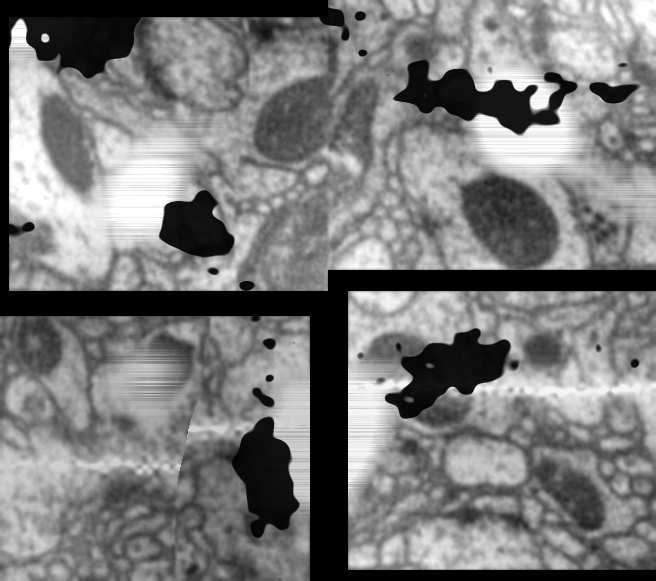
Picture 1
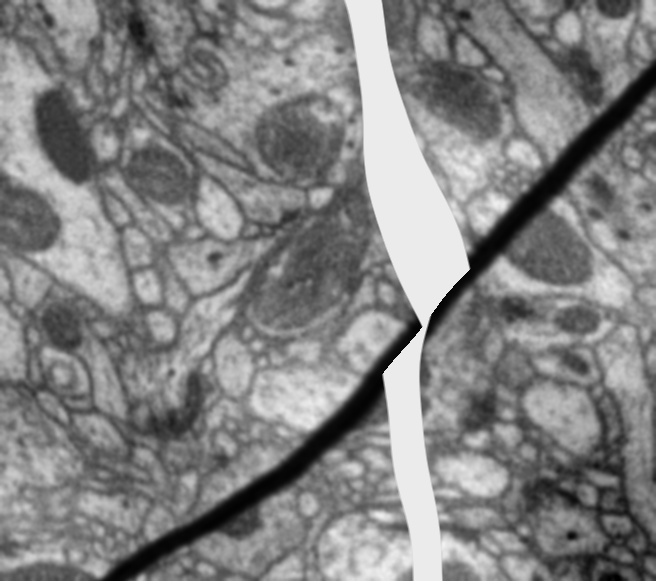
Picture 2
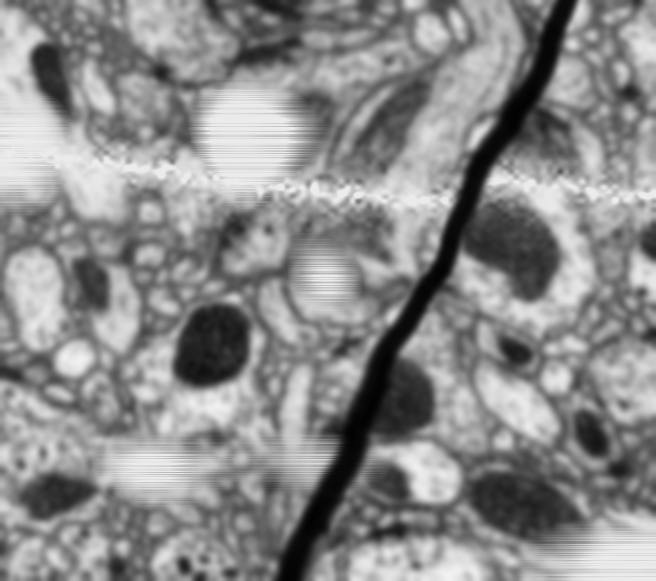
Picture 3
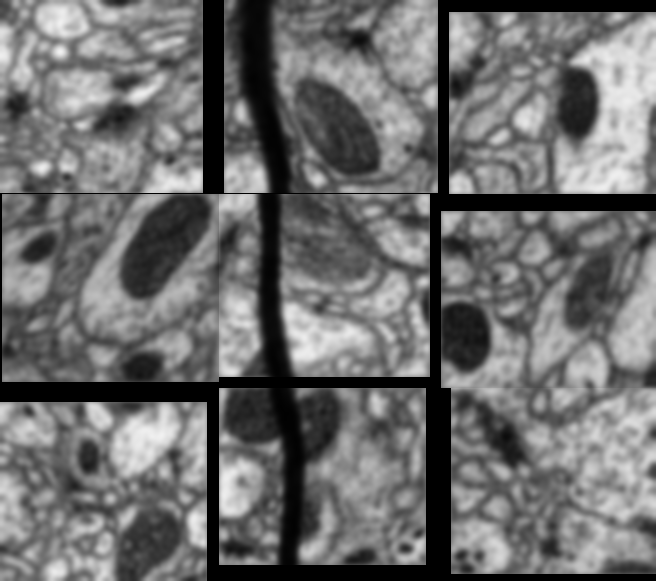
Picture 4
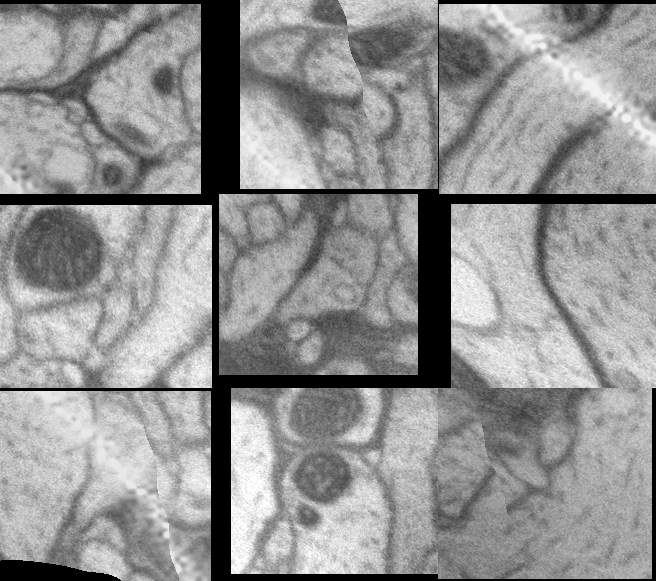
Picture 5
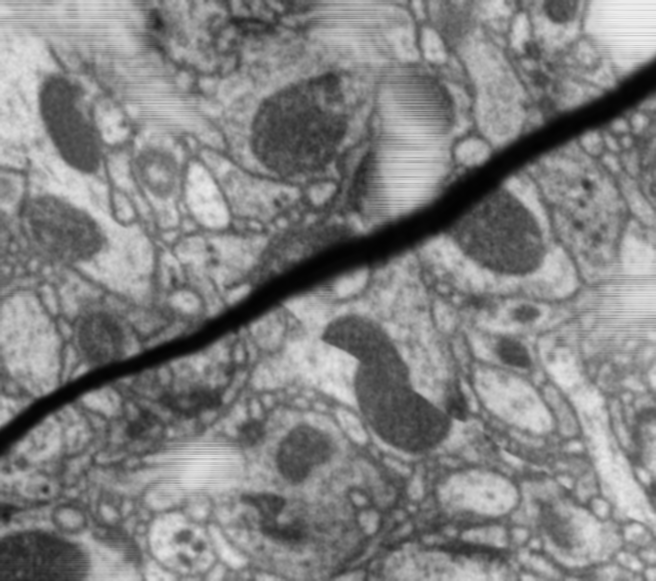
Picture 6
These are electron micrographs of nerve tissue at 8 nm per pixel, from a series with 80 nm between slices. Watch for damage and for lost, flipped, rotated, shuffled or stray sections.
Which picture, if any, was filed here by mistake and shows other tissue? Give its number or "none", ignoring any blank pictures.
5

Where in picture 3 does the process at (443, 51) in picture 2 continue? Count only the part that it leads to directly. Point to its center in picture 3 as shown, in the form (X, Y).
(432, 35)

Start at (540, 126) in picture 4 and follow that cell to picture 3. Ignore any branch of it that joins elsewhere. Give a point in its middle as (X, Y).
(101, 98)

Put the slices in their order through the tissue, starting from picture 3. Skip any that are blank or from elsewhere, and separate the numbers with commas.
3, 4, 1, 6, 2

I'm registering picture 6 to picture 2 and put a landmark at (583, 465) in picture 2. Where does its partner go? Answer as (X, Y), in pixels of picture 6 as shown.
(555, 453)

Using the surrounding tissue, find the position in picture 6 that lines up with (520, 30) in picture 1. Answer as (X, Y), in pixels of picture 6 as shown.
(529, 84)

